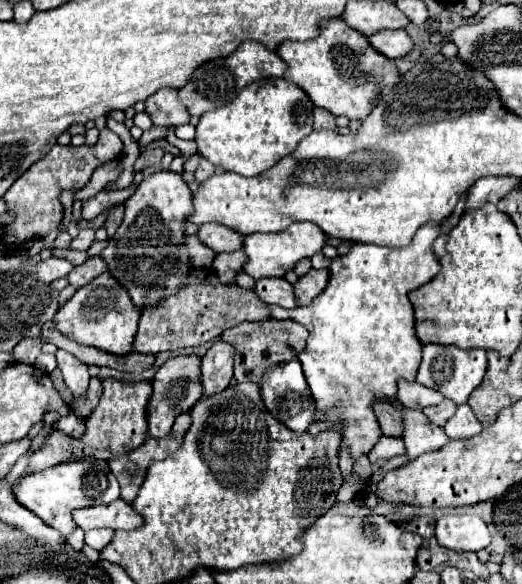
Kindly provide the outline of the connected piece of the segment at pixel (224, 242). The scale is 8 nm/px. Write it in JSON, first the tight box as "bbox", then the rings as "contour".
{"bbox":[198,222,242,254],"contour":[[[216,222],[202,224],[198,228],[198,238],[208,248],[212,248],[216,254],[220,254],[220,252],[234,252],[234,250],[240,250],[240,246],[242,246],[242,236],[238,232],[234,232],[228,226],[216,224]]]}

